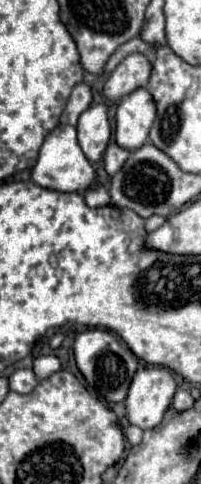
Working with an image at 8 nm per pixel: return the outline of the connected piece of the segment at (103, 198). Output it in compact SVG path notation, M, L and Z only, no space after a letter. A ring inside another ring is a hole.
M92 186L88 192L86 192L86 204L88 206L108 206L110 204L110 194L104 186Z

